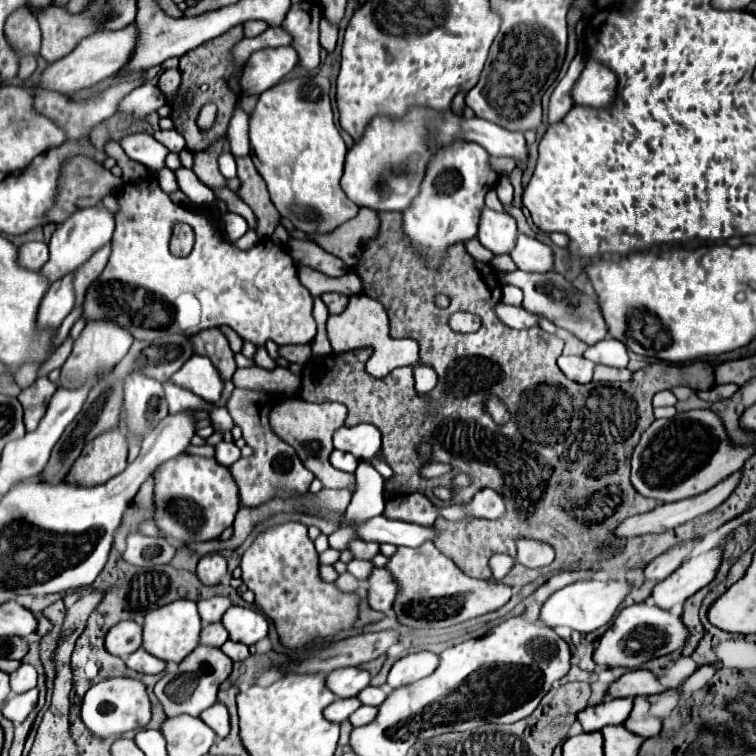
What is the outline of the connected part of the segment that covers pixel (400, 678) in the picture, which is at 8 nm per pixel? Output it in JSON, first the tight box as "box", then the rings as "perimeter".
{"box":[386,651,438,689],"perimeter":[[[430,651],[412,653],[398,659],[392,665],[386,683],[390,685],[390,689],[398,689],[398,687],[404,687],[404,685],[410,685],[428,677],[436,667],[438,667],[438,655]]]}

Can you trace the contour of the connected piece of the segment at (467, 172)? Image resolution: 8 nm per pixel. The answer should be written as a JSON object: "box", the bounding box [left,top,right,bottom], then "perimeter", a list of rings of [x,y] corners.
{"box":[404,143,492,269],"perimeter":[[[454,143],[442,149],[426,169],[422,193],[404,211],[404,231],[432,269],[440,265],[448,245],[476,237],[480,211],[488,191],[488,175],[492,171],[488,159],[490,153],[478,143]]]}

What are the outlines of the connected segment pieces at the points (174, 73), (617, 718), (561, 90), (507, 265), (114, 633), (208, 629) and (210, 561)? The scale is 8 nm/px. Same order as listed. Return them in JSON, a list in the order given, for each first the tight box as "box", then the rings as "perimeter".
[{"box":[158,69,181,97],"perimeter":[[[168,69],[168,71],[164,71],[162,77],[160,77],[160,81],[158,81],[158,85],[160,85],[160,89],[162,89],[162,93],[164,93],[166,97],[168,97],[170,91],[178,91],[180,84],[181,73],[178,69]]]},{"box":[578,699,632,733],"perimeter":[[[608,699],[600,705],[586,707],[578,713],[578,721],[586,733],[600,731],[606,725],[622,725],[632,711],[632,699]]]},{"box":[548,53,584,125],"perimeter":[[[578,53],[574,57],[574,61],[570,63],[570,69],[564,75],[564,79],[556,85],[556,89],[550,95],[550,111],[548,111],[548,123],[550,125],[562,121],[562,117],[572,109],[574,103],[570,99],[570,89],[572,89],[572,85],[578,79],[578,75],[580,75],[582,69],[584,69],[584,61],[582,61],[582,55]]]},{"box":[492,255,516,271],"perimeter":[[[496,255],[494,259],[492,259],[492,265],[498,269],[498,271],[514,271],[516,269],[516,265],[512,263],[512,259],[508,257],[508,255]]]},{"box":[106,621,142,659],"perimeter":[[[120,621],[120,625],[114,625],[106,635],[106,649],[126,659],[130,653],[134,653],[142,645],[142,625],[136,621]]]},{"box":[200,621,228,647],"perimeter":[[[222,621],[218,623],[212,623],[212,625],[206,625],[200,633],[200,643],[204,645],[214,645],[214,647],[222,647],[228,639],[228,631],[224,629]]]},{"box":[198,553,226,585],"perimeter":[[[220,553],[204,555],[198,561],[198,579],[204,585],[216,585],[226,575],[226,559]]]}]

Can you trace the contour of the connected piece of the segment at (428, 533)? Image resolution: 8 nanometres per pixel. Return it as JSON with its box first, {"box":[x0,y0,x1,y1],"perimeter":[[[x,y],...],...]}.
{"box":[356,515,434,547],"perimeter":[[[384,515],[372,517],[370,521],[362,521],[356,525],[356,533],[362,541],[376,541],[376,543],[392,543],[396,547],[418,547],[428,539],[434,539],[434,527],[420,527],[398,519],[388,519]]]}

